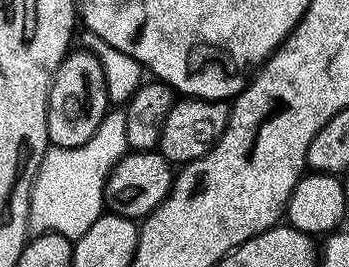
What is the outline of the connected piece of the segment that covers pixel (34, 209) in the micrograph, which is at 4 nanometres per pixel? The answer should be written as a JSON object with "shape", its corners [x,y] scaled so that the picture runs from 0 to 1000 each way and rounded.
{"shape":[[[309,416],[255,532],[218,554],[138,551],[123,603],[112,610],[100,693],[89,704],[77,846],[92,873],[160,869],[195,891],[223,891],[255,861],[255,846],[266,846],[266,831],[278,831],[284,809],[298,805],[295,715],[307,670],[335,607],[370,566],[358,517],[361,438],[361,416]]]}

